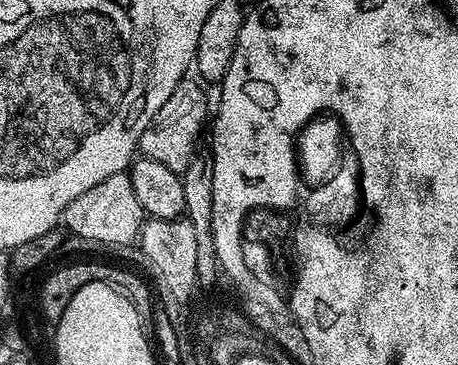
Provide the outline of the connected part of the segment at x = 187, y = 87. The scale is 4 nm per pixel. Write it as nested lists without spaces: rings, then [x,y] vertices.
[[[187,78],[181,80],[176,86],[176,90],[172,90],[168,102],[164,102],[164,106],[160,106],[160,110],[156,110],[156,114],[152,118],[152,122],[148,122],[148,126],[144,130],[144,134],[140,134],[140,142],[138,143],[138,152],[142,156],[152,158],[156,162],[164,162],[164,166],[168,166],[168,170],[183,173],[185,168],[192,162],[196,149],[199,147],[198,135],[202,132],[202,127],[207,127],[208,116],[206,120],[206,92],[201,88],[203,85],[197,79]]]

